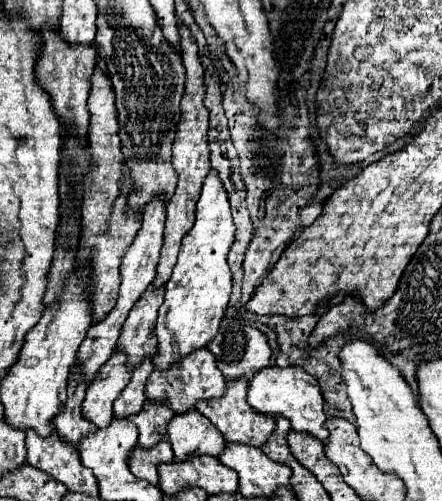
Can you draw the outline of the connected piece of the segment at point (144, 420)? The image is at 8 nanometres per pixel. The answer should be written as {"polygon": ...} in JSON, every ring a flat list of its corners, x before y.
{"polygon":[[146,399,142,411,130,415,128,419,138,427,138,445,148,449,166,439,166,427,172,417,174,411,166,403,152,403,150,399]]}

